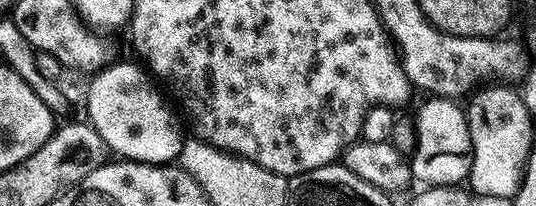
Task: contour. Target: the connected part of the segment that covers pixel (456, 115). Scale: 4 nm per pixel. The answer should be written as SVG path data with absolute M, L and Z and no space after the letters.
M429 97L417 111L417 148L411 154L411 166L414 180L430 187L447 187L461 185L468 180L469 170L473 164L473 146L469 132L469 120L466 112L456 107L452 98Z

